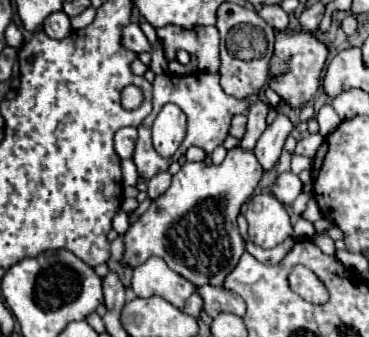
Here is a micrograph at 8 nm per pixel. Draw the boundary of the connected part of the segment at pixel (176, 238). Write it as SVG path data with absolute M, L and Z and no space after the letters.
M239 146L231 148L217 166L185 162L173 176L167 192L153 200L149 210L123 234L125 254L121 264L135 268L147 258L157 256L197 288L205 284L221 286L245 252L245 242L237 230L237 216L259 180L261 174L255 174L255 154L239 150Z

